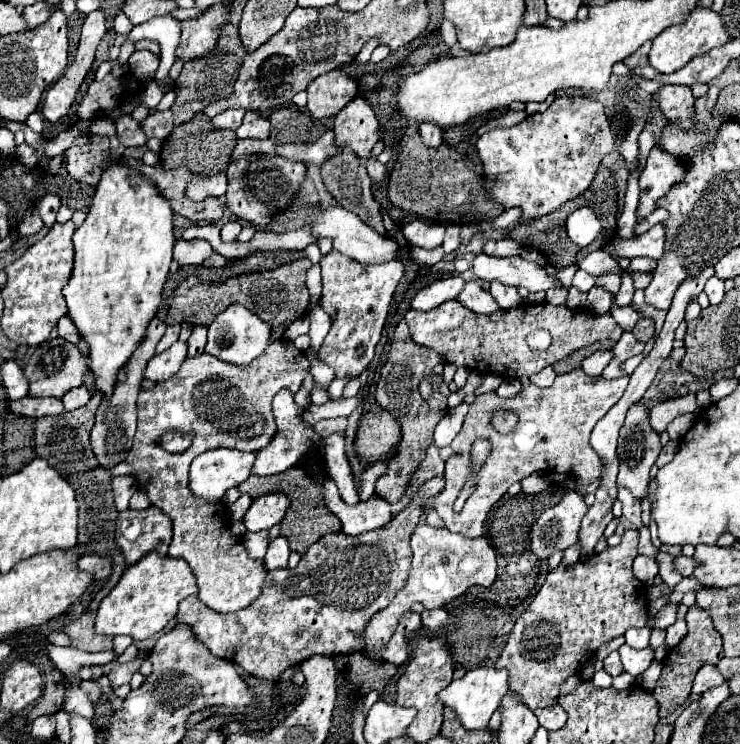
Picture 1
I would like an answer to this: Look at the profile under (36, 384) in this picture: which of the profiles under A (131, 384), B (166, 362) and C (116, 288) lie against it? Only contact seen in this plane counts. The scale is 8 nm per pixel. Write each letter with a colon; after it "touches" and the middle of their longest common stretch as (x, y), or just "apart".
A: apart
B: apart
C: touches (88, 363)

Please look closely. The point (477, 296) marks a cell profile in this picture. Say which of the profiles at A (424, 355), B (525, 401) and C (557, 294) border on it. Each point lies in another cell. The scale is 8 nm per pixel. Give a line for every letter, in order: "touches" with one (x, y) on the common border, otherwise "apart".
A: apart
B: apart
C: apart

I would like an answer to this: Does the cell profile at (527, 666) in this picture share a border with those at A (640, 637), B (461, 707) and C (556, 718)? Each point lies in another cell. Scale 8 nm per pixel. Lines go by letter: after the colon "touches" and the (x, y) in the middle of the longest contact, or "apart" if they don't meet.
A: touches (634, 626)
B: touches (508, 675)
C: touches (545, 707)

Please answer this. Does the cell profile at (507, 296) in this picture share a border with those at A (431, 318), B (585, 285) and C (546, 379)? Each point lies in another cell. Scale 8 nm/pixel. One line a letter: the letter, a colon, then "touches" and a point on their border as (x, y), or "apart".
A: touches (513, 307)
B: apart
C: apart

